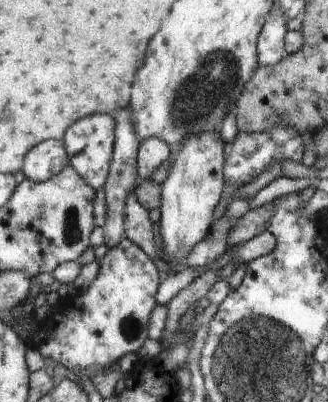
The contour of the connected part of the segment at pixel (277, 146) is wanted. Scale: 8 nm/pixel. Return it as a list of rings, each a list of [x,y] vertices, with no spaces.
[[[276,126],[274,130],[268,132],[237,132],[230,152],[225,155],[224,177],[226,182],[244,186],[252,182],[254,178],[266,172],[275,162],[290,160],[290,162],[300,162],[304,152],[302,136],[294,130],[292,126]]]

